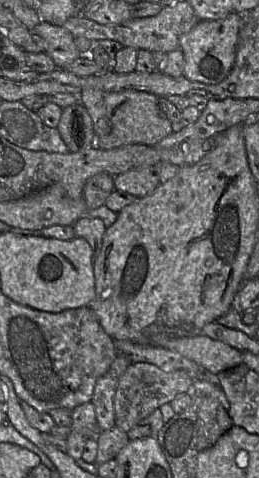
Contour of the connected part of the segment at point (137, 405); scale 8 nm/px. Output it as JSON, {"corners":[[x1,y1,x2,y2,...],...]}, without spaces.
{"corners":[[132,363,119,379,113,402,115,426,128,432,140,420,179,394,191,394,194,379,183,370,165,372,149,363]]}

